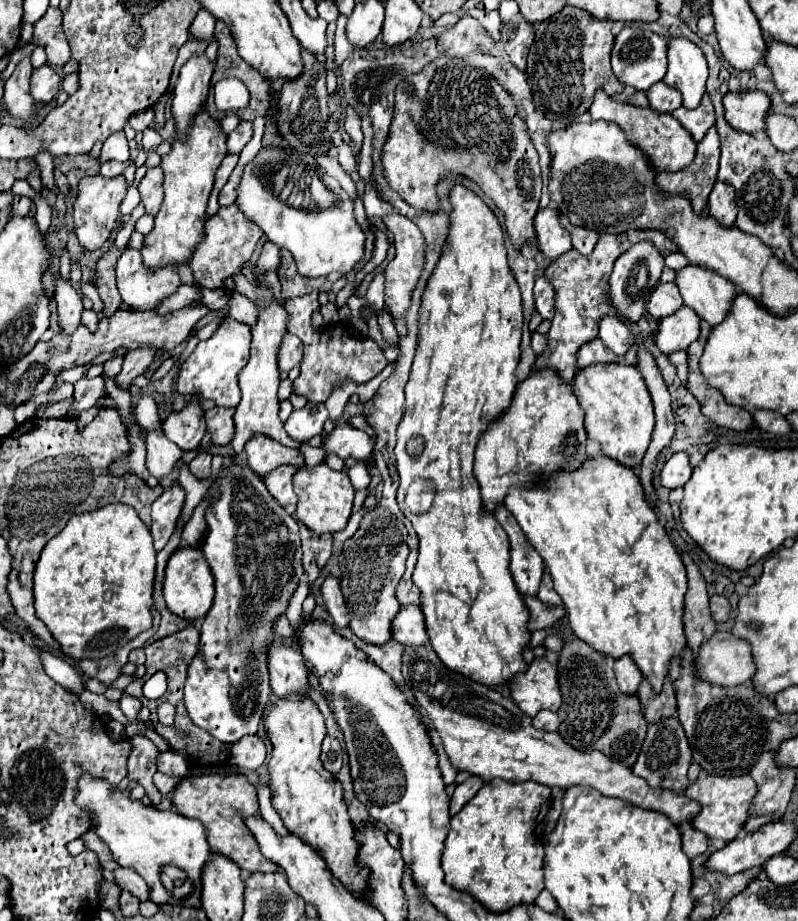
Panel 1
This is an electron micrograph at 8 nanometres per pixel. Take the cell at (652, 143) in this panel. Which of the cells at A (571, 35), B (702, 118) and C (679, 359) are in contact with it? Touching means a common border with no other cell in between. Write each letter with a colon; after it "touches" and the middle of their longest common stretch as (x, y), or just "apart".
A: touches (594, 94)
B: touches (684, 128)
C: apart

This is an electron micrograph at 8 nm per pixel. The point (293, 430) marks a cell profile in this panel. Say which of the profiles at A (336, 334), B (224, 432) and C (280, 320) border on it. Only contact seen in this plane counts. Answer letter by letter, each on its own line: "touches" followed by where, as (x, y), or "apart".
A: touches (315, 403)
B: apart
C: touches (290, 435)

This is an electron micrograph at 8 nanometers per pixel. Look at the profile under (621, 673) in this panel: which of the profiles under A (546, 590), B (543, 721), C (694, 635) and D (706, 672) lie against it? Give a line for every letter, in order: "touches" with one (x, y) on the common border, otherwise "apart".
A: apart
B: apart
C: apart
D: apart

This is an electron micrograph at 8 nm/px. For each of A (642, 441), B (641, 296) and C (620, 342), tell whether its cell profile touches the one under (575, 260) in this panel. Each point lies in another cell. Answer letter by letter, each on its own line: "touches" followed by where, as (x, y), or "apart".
A: touches (576, 357)
B: touches (626, 250)
C: touches (598, 322)

